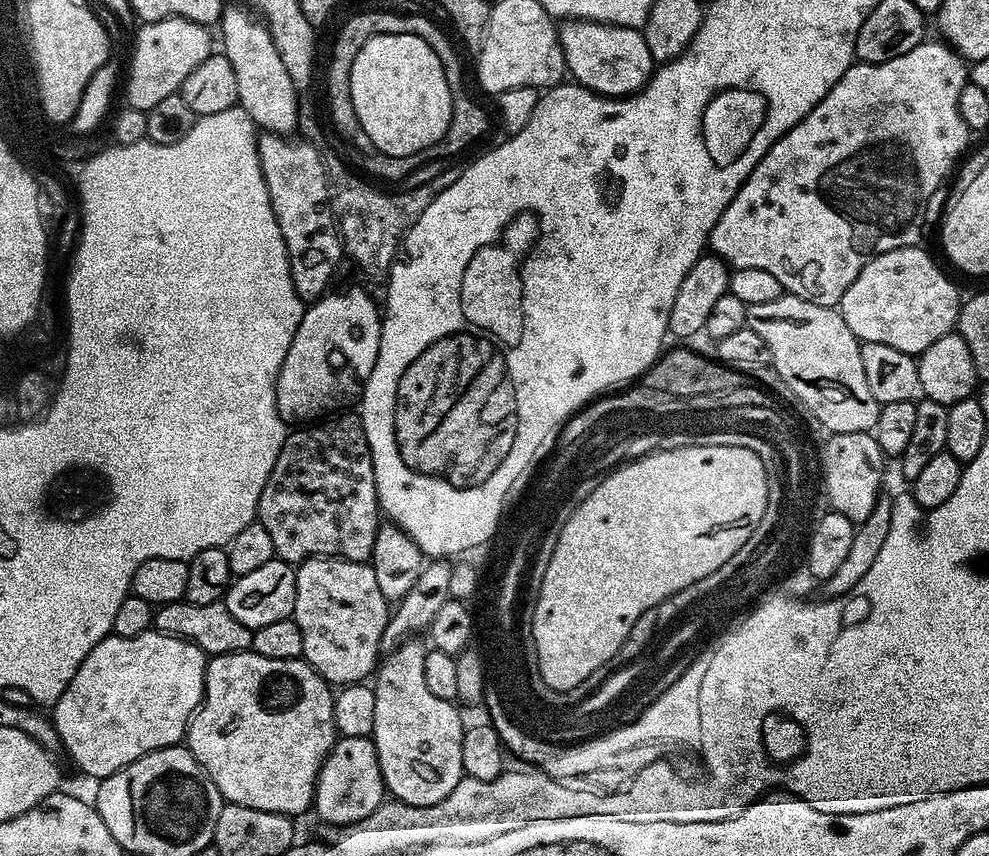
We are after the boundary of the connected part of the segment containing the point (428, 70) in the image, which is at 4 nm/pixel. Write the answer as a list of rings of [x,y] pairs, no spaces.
[[[414,34],[372,36],[350,70],[350,98],[361,128],[383,154],[417,154],[438,143],[450,126],[451,94],[444,67],[430,45]]]

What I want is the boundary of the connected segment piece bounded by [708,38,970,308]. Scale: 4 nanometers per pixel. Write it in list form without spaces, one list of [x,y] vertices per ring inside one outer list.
[[[925,39],[924,43],[908,48],[906,54],[898,54],[898,58],[890,58],[881,64],[853,63],[851,68],[842,74],[842,78],[834,87],[828,89],[826,98],[802,118],[802,122],[794,125],[788,133],[754,166],[754,170],[746,178],[746,182],[734,194],[730,206],[718,218],[714,230],[708,239],[708,248],[711,255],[719,256],[729,269],[745,268],[746,270],[767,270],[774,274],[778,282],[782,282],[785,293],[789,296],[797,296],[806,302],[814,302],[823,308],[836,308],[840,303],[842,294],[858,278],[858,274],[878,254],[886,254],[890,250],[899,248],[911,248],[919,245],[920,227],[924,224],[924,211],[932,200],[932,195],[940,188],[940,183],[948,176],[948,171],[956,164],[956,159],[964,152],[968,144],[970,129],[960,113],[960,95],[962,90],[970,82],[970,68],[963,56],[947,42],[939,39]]]

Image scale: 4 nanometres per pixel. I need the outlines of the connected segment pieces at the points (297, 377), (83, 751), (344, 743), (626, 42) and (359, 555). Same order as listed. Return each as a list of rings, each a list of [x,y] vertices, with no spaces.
[[[344,288],[341,292],[332,290],[319,300],[311,301],[304,309],[304,317],[294,334],[294,342],[290,342],[290,350],[286,350],[286,358],[278,374],[276,383],[278,414],[289,425],[300,426],[305,422],[316,422],[341,410],[351,409],[348,407],[352,403],[353,407],[363,397],[364,384],[374,370],[374,362],[378,362],[381,327],[381,309],[380,312],[376,309],[371,294],[364,288]]]
[[[155,630],[134,638],[113,634],[98,642],[98,646],[86,654],[82,666],[78,666],[74,678],[70,678],[70,686],[66,686],[62,698],[54,706],[54,723],[63,751],[68,751],[69,758],[86,775],[103,778],[154,750],[179,745],[204,699],[208,661],[209,657],[198,646]]]
[[[340,736],[332,749],[328,751],[328,756],[322,762],[320,773],[316,779],[316,798],[314,801],[314,812],[317,812],[328,824],[343,826],[353,824],[378,810],[380,804],[385,803],[386,789],[382,778],[382,766],[378,766],[378,754],[376,744],[369,737],[350,738]]]
[[[569,20],[558,28],[560,45],[564,51],[564,67],[575,83],[603,96],[633,96],[642,91],[654,71],[650,46],[646,46],[643,31],[638,28],[619,28],[613,24],[599,24],[593,20]]]
[[[344,414],[289,431],[278,462],[266,478],[256,514],[274,542],[277,557],[288,564],[296,566],[312,556],[371,561],[382,513],[376,501],[370,446],[359,415]]]

